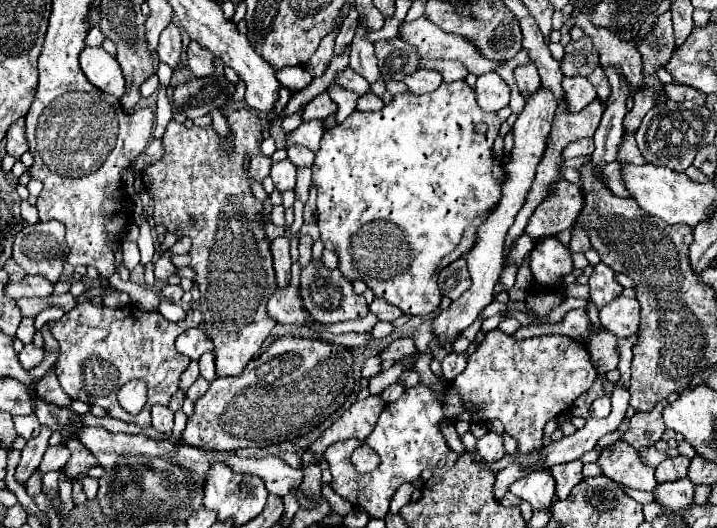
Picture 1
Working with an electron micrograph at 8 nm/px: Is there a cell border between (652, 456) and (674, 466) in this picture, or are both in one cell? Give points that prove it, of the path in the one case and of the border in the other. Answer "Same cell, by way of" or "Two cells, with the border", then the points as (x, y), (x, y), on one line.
Two cells, with the border (656, 468), (661, 463), (663, 463), (663, 461), (666, 461), (670, 457)

